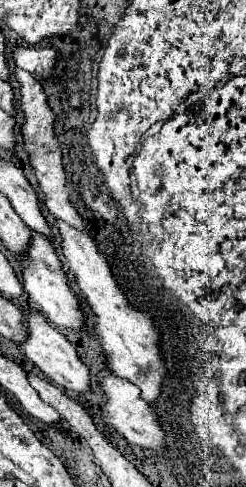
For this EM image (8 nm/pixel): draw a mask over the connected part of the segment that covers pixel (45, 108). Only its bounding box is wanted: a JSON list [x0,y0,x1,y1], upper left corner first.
[16,69,86,229]

